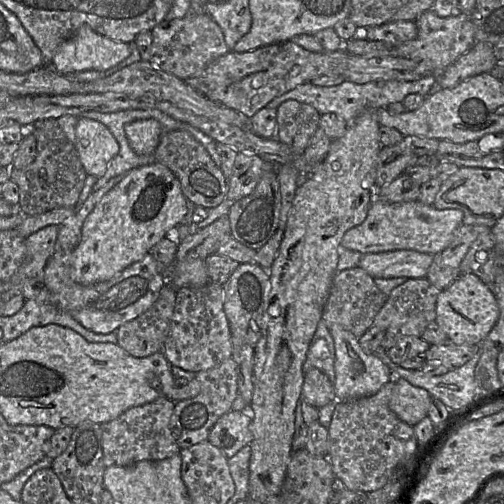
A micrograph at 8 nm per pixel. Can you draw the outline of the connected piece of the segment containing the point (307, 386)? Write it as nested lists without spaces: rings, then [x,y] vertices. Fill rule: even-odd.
[[[311,368],[304,374],[301,397],[306,403],[317,409],[337,401],[334,385],[317,368]]]

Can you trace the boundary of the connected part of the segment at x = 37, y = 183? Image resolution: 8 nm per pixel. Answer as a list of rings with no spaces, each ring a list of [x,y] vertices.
[[[54,118],[38,120],[30,127],[25,127],[26,130],[36,138],[37,155],[25,168],[12,170],[11,179],[19,187],[19,208],[26,215],[34,216],[53,209],[75,207],[87,176],[75,145]]]

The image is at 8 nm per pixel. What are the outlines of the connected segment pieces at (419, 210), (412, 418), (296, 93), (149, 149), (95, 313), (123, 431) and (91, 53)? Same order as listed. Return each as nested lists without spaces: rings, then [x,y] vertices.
[[[375,197],[364,222],[347,230],[340,246],[363,255],[394,250],[415,250],[435,255],[448,247],[454,231],[462,225],[463,216],[461,210],[437,210],[419,200],[390,203]]]
[[[393,377],[393,380],[390,382],[394,382],[394,388],[389,401],[390,410],[400,420],[414,427],[427,416],[432,401],[431,395],[425,389],[413,386],[403,378],[395,379]]]
[[[427,75],[415,81],[397,81],[389,80],[385,82],[368,82],[357,84],[351,81],[344,81],[339,85],[324,87],[316,86],[311,83],[305,83],[286,92],[285,94],[271,100],[266,107],[276,109],[287,100],[296,100],[313,106],[321,116],[333,113],[341,117],[347,124],[352,122],[361,112],[366,110],[375,110],[386,108],[395,102],[402,102],[404,98],[413,93],[428,96],[430,88],[436,81],[434,75]]]
[[[153,118],[136,120],[125,125],[131,149],[139,155],[154,153],[162,135],[161,124]]]
[[[54,251],[45,267],[44,285],[52,296],[53,304],[57,304],[58,307],[70,313],[83,327],[96,333],[116,332],[120,326],[140,316],[153,305],[164,285],[163,267],[149,253],[142,260],[131,264],[112,279],[92,285],[82,285],[75,281],[71,255],[72,252]]]
[[[160,397],[153,402],[126,410],[118,418],[100,424],[105,467],[130,466],[143,460],[163,460],[180,452],[171,431],[171,417],[175,402]]]
[[[83,25],[58,47],[50,65],[62,75],[85,70],[106,71],[130,54],[128,43],[114,41]]]

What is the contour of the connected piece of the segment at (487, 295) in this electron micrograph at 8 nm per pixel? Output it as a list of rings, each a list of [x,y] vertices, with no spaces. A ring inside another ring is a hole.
[[[460,274],[446,289],[440,291],[436,302],[435,323],[448,341],[455,345],[479,345],[499,318],[495,295],[475,274]]]

